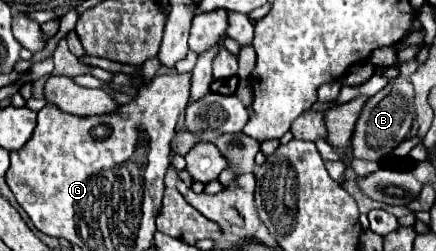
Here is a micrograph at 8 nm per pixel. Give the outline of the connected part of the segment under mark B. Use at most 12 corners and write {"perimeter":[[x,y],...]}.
{"perimeter":[[400,66],[386,88],[366,100],[352,152],[382,160],[410,136],[416,120],[410,76]]}

